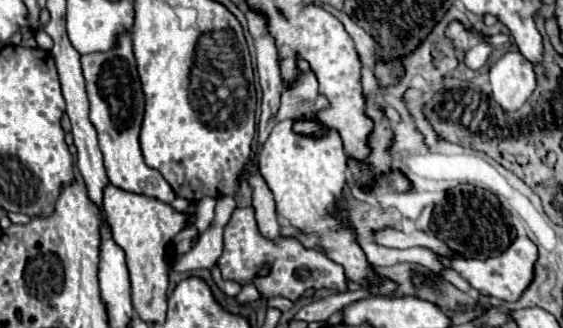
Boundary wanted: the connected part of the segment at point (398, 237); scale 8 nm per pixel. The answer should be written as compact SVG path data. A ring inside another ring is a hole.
M384 227L384 229L380 229L380 231L374 233L372 241L378 243L378 245L398 247L398 249L422 245L422 247L428 247L428 249L432 249L432 251L436 251L436 253L442 253L442 255L448 255L448 257L450 257L450 251L448 251L448 247L446 247L442 241L438 241L436 237L426 235L426 233L422 233L422 231L414 231L414 233L408 235L408 233L400 231L400 229Z

